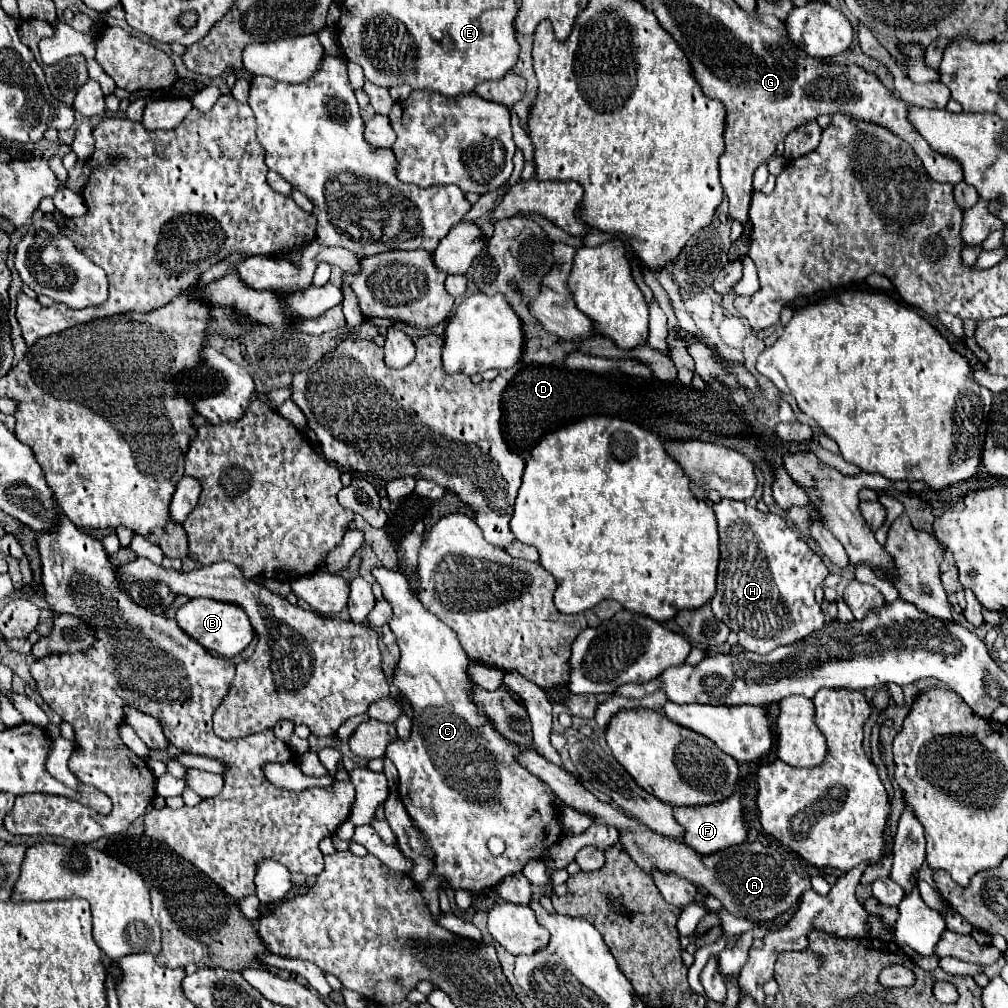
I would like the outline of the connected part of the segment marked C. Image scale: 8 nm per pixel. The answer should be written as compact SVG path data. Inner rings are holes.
M372 568L372 576L382 586L384 600L388 600L392 606L392 618L388 624L396 634L396 642L402 654L396 666L398 670L394 670L394 684L398 686L400 694L410 700L414 708L410 738L396 738L394 742L390 742L386 746L386 758L390 758L398 768L398 788L404 808L408 810L414 824L428 836L430 846L436 852L436 868L432 870L430 878L420 886L420 890L434 918L438 918L438 888L442 886L440 878L448 880L448 884L454 890L464 888L472 894L478 894L490 886L496 886L498 880L502 880L504 876L522 872L530 858L542 858L546 848L560 840L562 826L558 822L558 812L554 808L554 792L546 784L542 784L542 780L526 772L526 768L516 764L516 754L520 752L520 748L508 742L512 740L522 746L528 744L530 720L526 708L518 704L514 694L510 694L504 686L486 692L470 682L466 674L470 660L462 650L456 634L434 614L430 614L414 594L410 594L410 584L400 572L394 572L390 568ZM492 836L500 836L506 844L506 850L500 856L492 856L492 852L486 846Z

